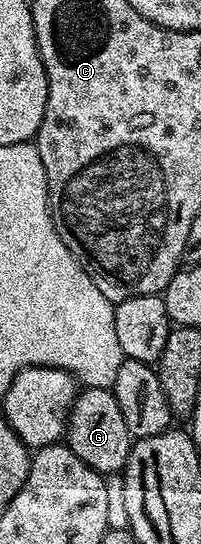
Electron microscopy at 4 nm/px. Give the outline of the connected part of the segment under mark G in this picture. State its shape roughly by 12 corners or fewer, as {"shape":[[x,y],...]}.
{"shape":[[110,388],[78,390],[67,446],[106,477],[134,442]]}

